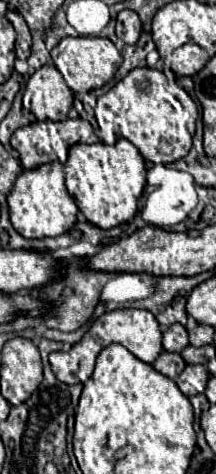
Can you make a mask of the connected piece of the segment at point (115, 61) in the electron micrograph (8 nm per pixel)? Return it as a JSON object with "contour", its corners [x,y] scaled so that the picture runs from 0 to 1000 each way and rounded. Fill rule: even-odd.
{"contour":[[[310,76],[236,105],[236,118],[264,148],[292,156],[310,181],[356,198],[412,194],[495,177],[569,131],[569,118],[532,101],[532,93],[505,80],[458,80],[458,76],[356,76],[356,80]]]}

